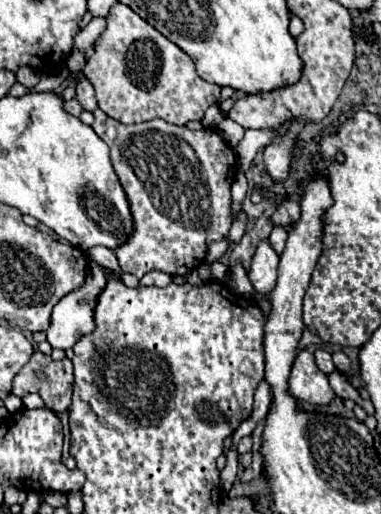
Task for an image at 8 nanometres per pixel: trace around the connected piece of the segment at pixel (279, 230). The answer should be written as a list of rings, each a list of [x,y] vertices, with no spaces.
[[[276,225],[273,228],[270,236],[268,237],[270,244],[272,244],[272,247],[274,248],[274,250],[276,250],[276,253],[278,255],[282,254],[285,248],[287,237],[288,237],[287,230],[280,225]]]

